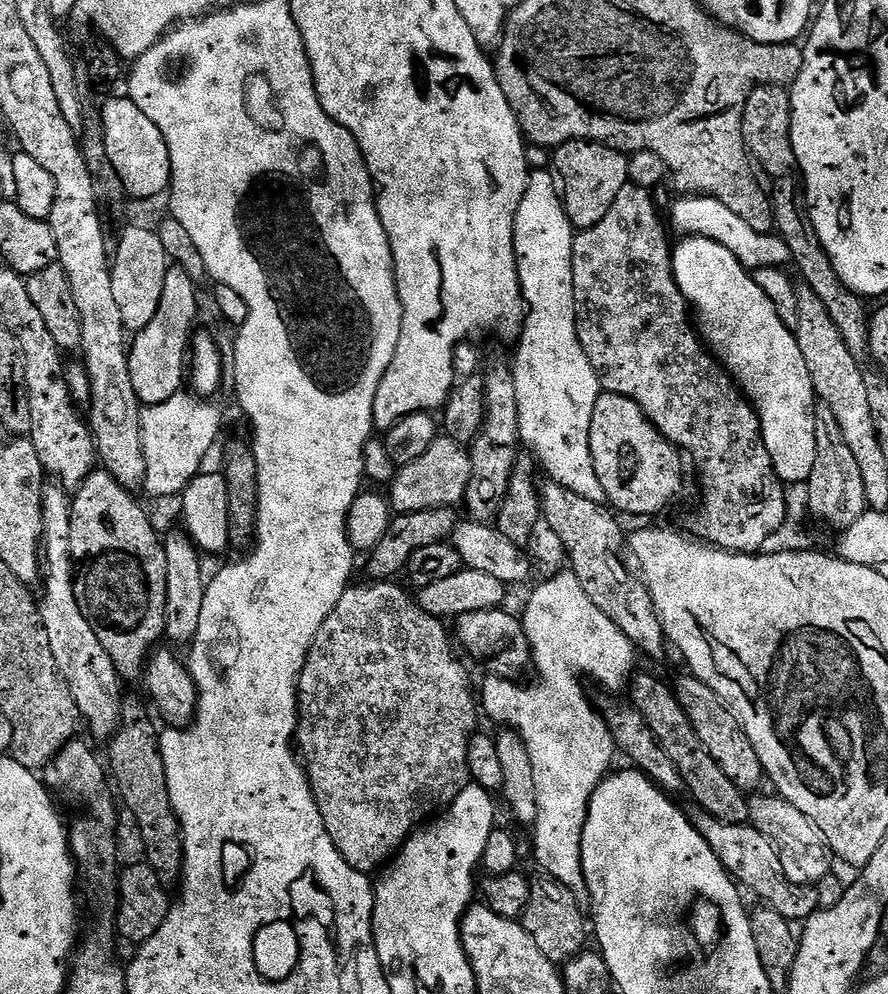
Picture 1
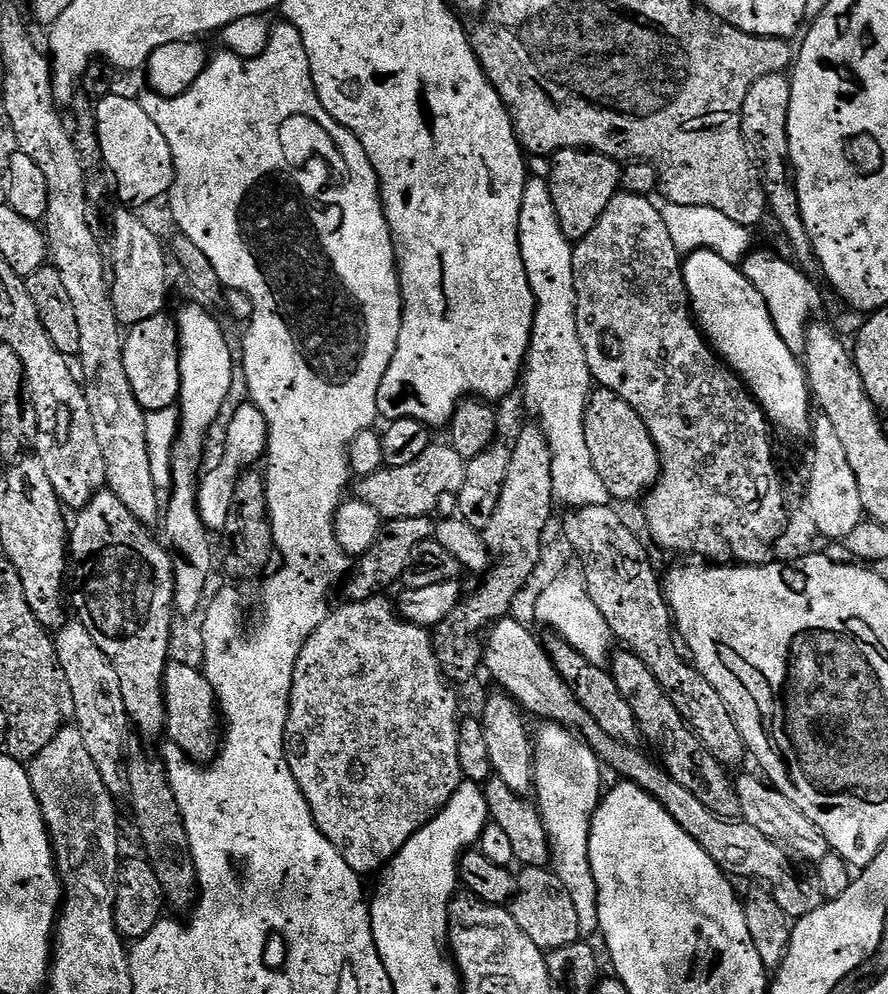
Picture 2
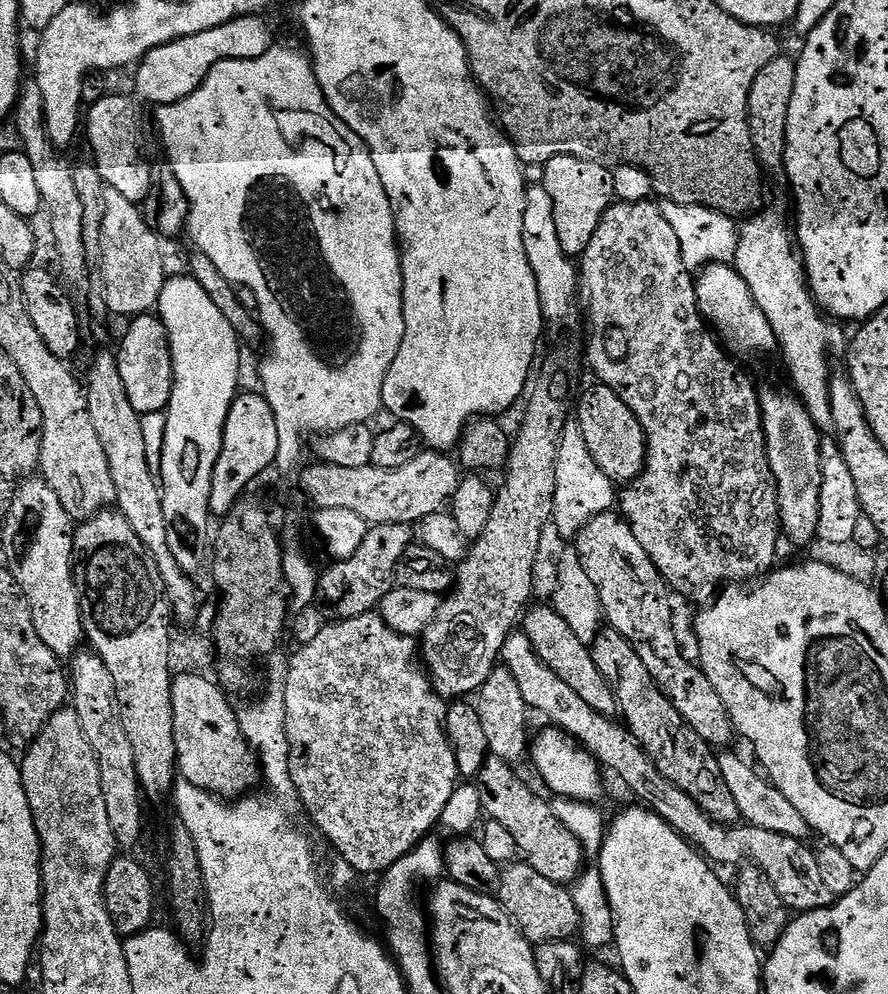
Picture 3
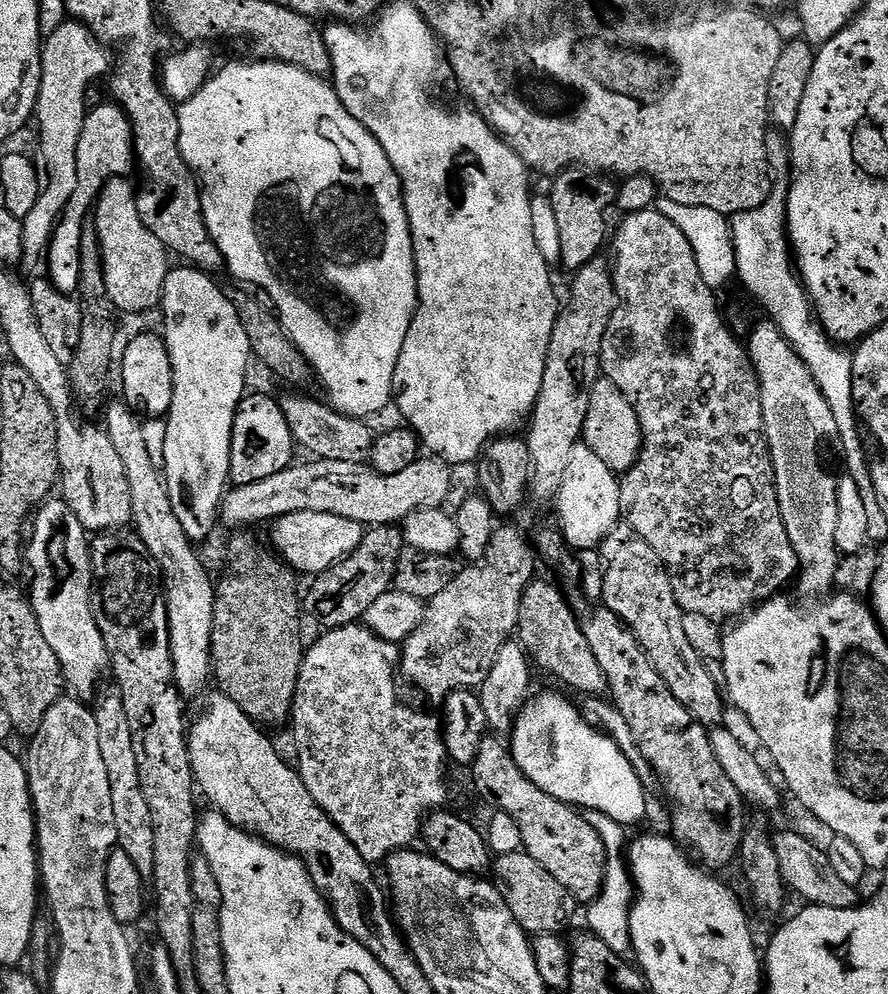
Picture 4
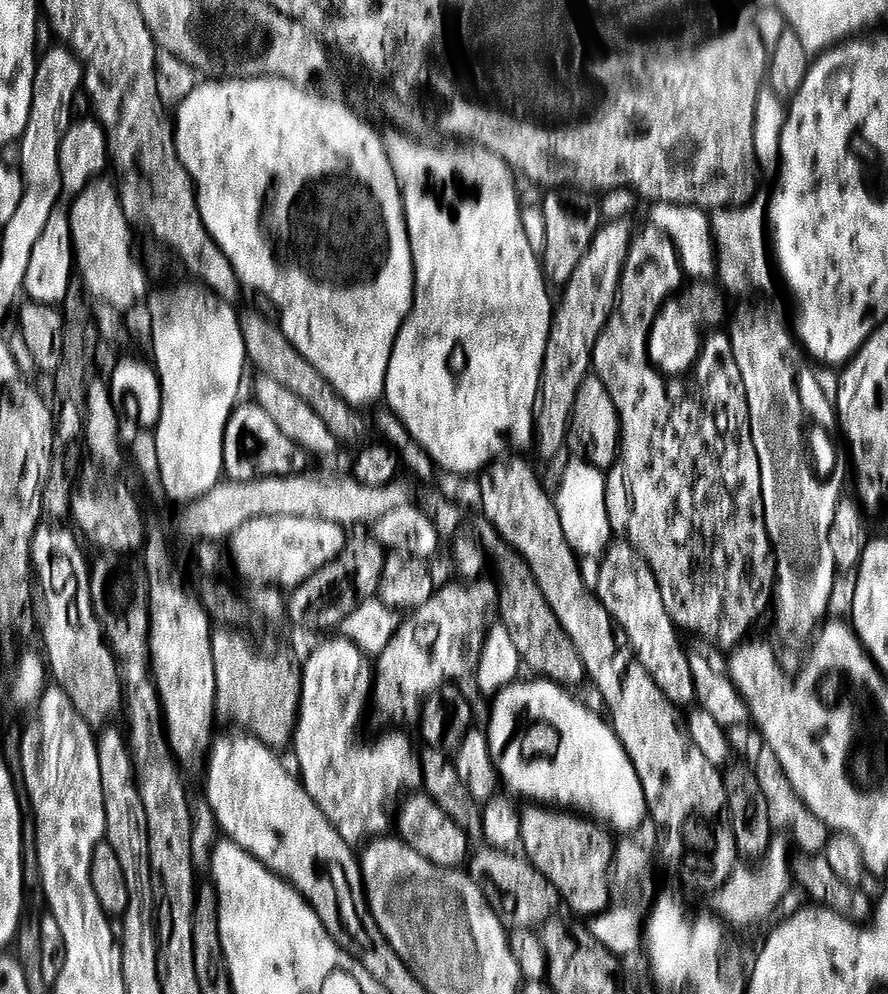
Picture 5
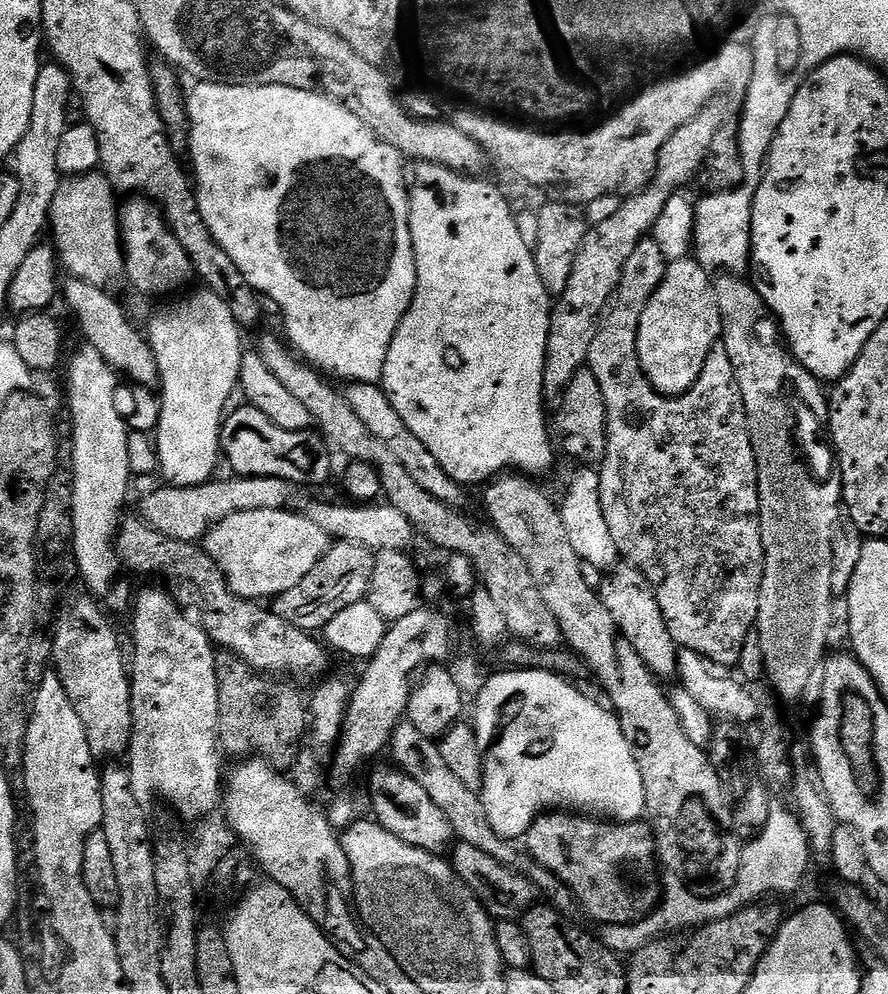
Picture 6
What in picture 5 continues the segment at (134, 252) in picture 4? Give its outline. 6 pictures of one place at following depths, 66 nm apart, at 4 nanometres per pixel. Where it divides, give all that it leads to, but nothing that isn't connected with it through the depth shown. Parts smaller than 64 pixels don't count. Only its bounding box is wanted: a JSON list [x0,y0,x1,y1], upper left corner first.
[72,178,149,310]

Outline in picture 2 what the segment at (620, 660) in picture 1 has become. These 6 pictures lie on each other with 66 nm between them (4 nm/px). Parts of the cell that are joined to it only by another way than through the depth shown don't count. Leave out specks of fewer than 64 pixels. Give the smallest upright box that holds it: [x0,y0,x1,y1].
[534,563,614,937]

